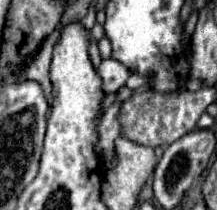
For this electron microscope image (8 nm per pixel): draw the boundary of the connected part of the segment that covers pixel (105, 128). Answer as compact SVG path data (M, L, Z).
M114 101L106 113L102 115L102 121L98 125L98 153L104 161L108 161L110 157L114 157L114 141L120 137L120 131L122 131L122 125L120 125L120 109L122 109L122 101Z

